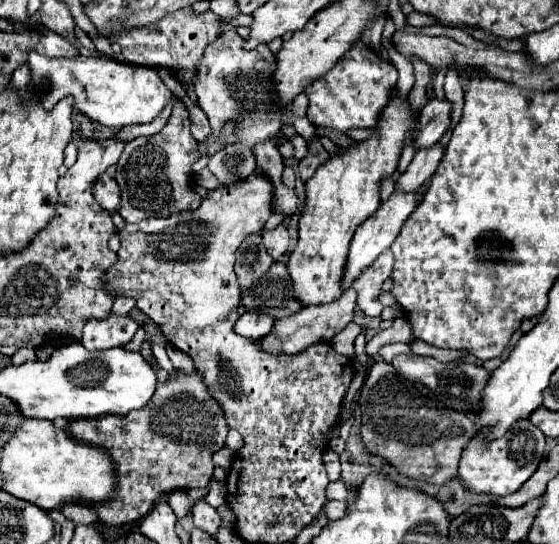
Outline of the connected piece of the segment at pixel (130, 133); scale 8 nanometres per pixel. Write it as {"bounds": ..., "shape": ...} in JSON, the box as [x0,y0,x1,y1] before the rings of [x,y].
{"bounds":[115,101,174,141],"shape":[[[170,101],[162,111],[162,113],[148,124],[138,124],[129,125],[122,128],[115,136],[115,139],[120,139],[120,141],[131,141],[138,136],[150,136],[158,133],[167,123],[172,108],[174,106],[174,101]]]}

